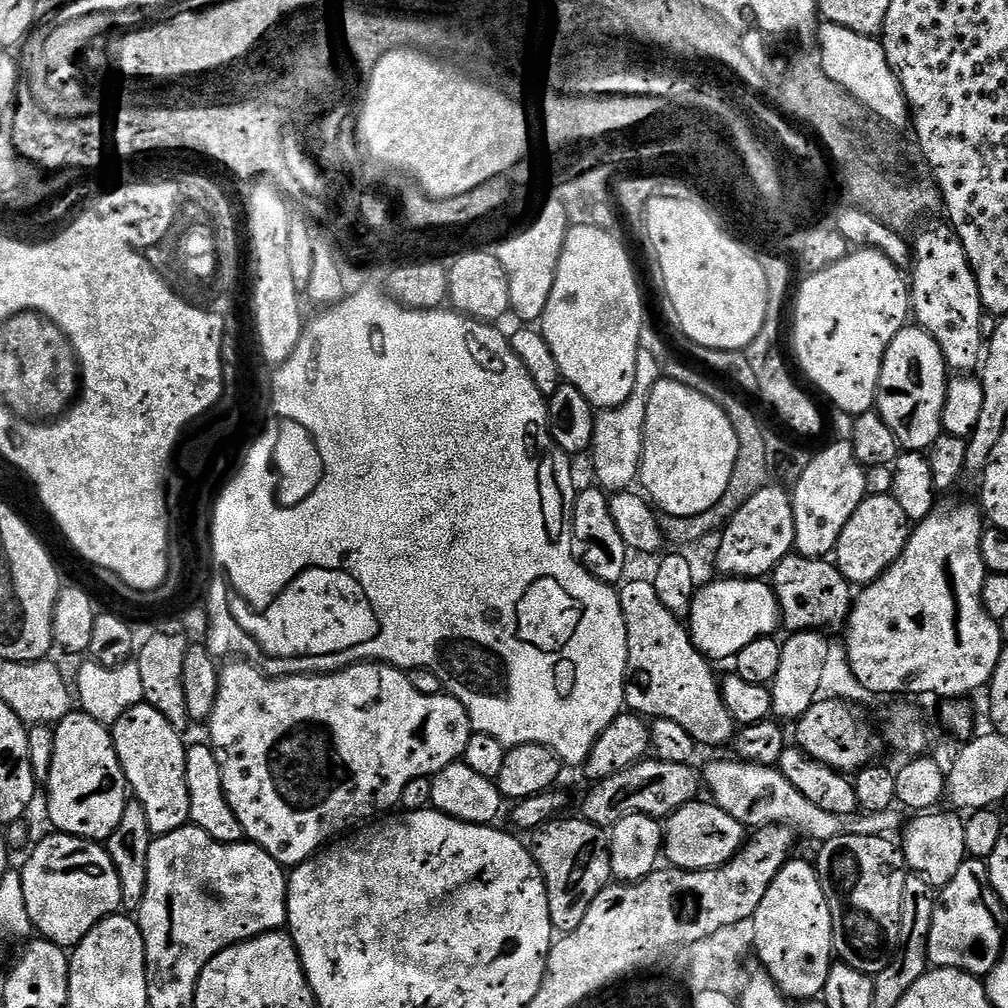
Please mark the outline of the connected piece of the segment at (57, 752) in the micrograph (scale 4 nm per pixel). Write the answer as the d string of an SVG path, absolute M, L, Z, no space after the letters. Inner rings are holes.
M73 710L66 718L59 720L54 726L54 758L50 762L46 787L48 816L57 833L77 836L83 840L107 842L110 834L114 834L118 822L122 822L122 810L126 810L130 799L128 779L118 762L109 725L99 724L83 710Z

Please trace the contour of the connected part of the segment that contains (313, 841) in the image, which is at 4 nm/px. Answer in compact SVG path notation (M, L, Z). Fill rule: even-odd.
M236 658L225 664L228 665L220 668L218 702L214 704L211 718L206 721L209 736L207 739L220 763L226 802L230 802L230 810L234 810L238 822L242 822L245 837L262 850L266 850L266 854L270 854L270 858L274 858L281 866L301 864L303 860L316 855L321 848L335 841L341 834L355 829L361 822L368 822L381 814L391 813L399 805L402 790L406 790L406 786L410 786L414 778L423 776L431 778L446 766L457 763L463 757L468 739L474 733L472 719L468 717L468 712L460 700L447 694L431 696L414 690L414 682L410 682L408 672L394 668L391 664L365 662L351 664L338 672L321 672L303 676L269 676L268 673L260 671L255 663L244 658Z

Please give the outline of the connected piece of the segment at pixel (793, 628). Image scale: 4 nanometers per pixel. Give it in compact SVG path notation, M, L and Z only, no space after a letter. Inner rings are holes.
M789 554L770 574L770 583L776 591L783 631L788 634L841 627L854 603L853 585L828 558Z

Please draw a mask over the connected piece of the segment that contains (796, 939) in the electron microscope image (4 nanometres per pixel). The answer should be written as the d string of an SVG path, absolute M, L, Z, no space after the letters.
M789 859L770 882L766 898L758 902L751 923L754 954L780 993L797 1002L817 999L832 969L834 949L830 906L815 867L809 861Z

